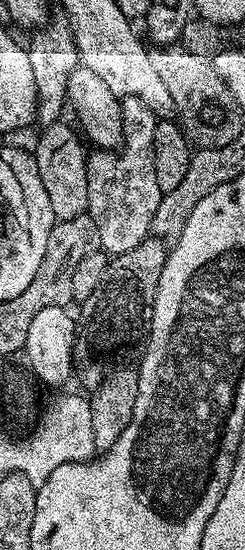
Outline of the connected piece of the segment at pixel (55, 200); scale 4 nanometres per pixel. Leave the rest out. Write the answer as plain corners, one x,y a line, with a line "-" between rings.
59,122
45,127
40,132
42,133
40,141
37,142
36,148
34,147
38,174
42,178
42,186
46,186
46,198
50,198
50,210
56,220
83,216
88,210
88,173
90,171
90,165
88,165
88,156
84,153
86,146
82,141
81,133
71,123
69,124

